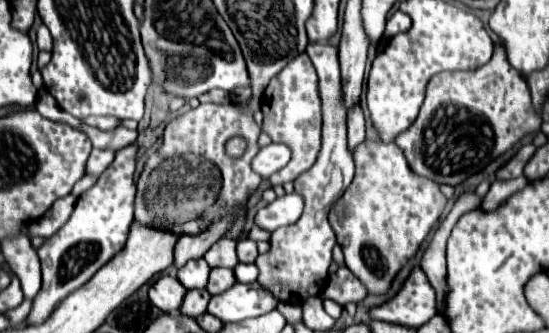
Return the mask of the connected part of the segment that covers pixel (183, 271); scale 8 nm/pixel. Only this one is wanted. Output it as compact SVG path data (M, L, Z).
M194 259L182 265L176 271L176 277L186 289L204 289L208 273L210 273L210 267L206 267L204 259Z

